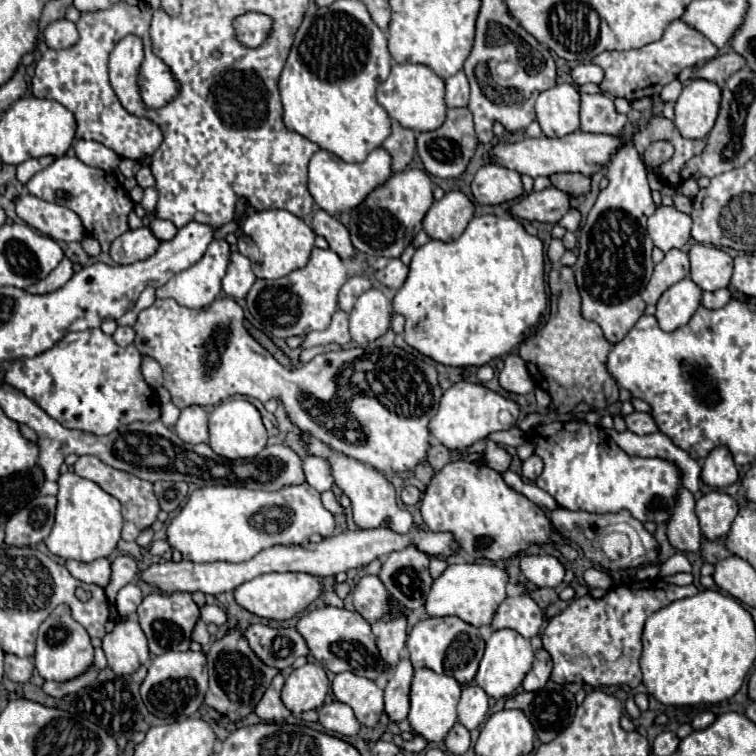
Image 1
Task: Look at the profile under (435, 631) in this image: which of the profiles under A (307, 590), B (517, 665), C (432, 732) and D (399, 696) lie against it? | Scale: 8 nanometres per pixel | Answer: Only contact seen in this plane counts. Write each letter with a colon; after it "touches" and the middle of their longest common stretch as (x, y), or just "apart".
A: apart
B: touches (480, 660)
C: touches (439, 673)
D: touches (409, 660)

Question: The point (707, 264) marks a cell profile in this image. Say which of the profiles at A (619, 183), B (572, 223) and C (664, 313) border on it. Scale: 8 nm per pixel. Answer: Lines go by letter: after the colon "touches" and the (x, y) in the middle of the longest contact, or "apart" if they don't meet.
A: apart
B: apart
C: touches (695, 283)

